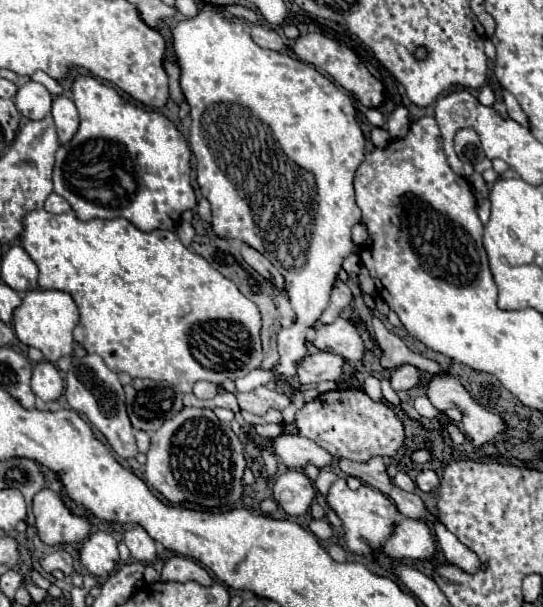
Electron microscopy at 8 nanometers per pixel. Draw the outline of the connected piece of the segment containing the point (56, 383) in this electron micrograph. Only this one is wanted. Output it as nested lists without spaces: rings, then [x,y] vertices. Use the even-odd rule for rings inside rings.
[[[48,361],[38,363],[32,373],[32,391],[42,401],[60,399],[60,395],[64,391],[64,381],[60,377],[60,371]]]

